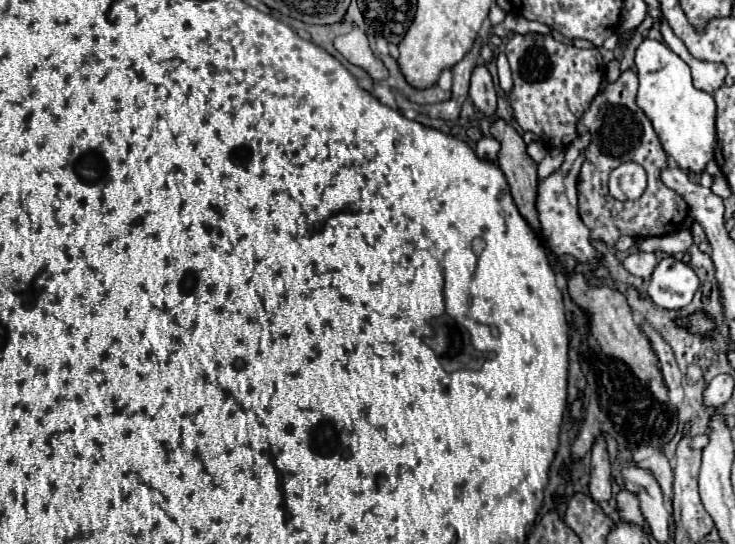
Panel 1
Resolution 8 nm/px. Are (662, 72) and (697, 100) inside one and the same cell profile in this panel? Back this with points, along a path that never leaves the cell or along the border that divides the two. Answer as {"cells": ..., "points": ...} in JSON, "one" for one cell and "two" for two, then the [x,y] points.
{"cells":"one","points":[[682,83]]}

